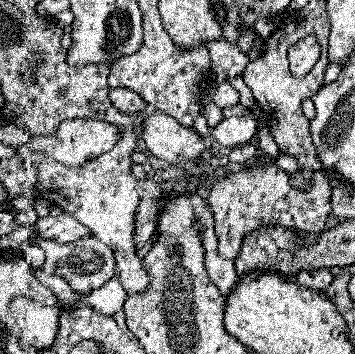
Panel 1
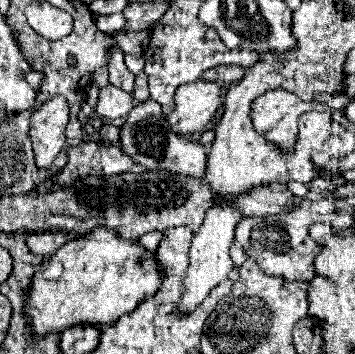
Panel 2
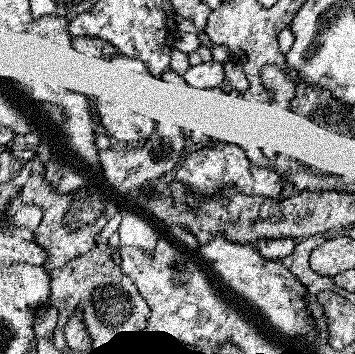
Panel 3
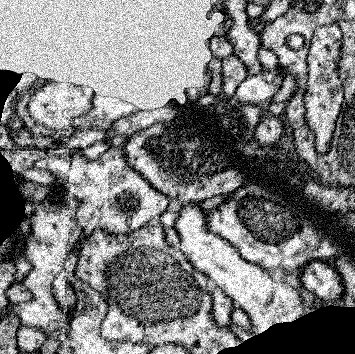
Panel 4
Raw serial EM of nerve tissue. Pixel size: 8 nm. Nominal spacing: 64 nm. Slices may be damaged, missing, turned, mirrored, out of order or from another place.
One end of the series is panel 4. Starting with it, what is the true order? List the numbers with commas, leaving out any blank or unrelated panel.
4, 2, 3, 1

